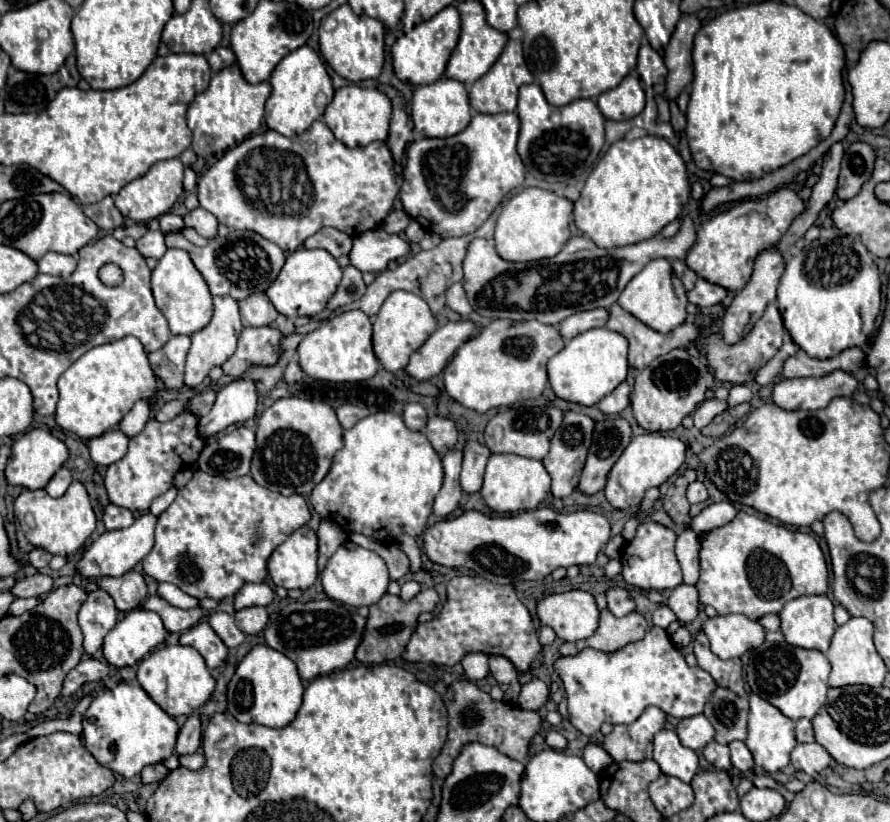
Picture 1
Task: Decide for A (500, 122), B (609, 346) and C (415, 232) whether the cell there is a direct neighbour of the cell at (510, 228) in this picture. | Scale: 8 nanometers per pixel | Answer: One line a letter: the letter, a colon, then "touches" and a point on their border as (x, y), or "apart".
A: touches (511, 194)
B: apart
C: apart

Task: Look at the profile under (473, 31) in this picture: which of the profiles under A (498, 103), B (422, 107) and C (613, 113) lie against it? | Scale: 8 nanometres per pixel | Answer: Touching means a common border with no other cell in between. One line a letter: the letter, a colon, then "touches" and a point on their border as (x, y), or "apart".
A: touches (492, 64)
B: touches (456, 80)
C: apart

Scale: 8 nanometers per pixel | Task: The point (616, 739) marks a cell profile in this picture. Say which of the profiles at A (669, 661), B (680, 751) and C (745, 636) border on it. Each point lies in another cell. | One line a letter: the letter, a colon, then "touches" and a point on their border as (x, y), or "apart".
A: touches (641, 714)
B: touches (653, 739)
C: apart

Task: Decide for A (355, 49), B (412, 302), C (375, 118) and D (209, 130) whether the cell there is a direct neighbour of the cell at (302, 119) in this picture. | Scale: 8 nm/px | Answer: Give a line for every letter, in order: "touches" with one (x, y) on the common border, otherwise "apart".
A: touches (322, 59)
B: apart
C: touches (328, 104)
D: touches (265, 103)

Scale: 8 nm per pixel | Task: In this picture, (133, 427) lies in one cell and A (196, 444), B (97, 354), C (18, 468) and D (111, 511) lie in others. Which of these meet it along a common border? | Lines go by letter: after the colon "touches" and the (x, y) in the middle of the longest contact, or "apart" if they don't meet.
A: touches (142, 430)
B: touches (131, 408)
C: apart
D: apart

